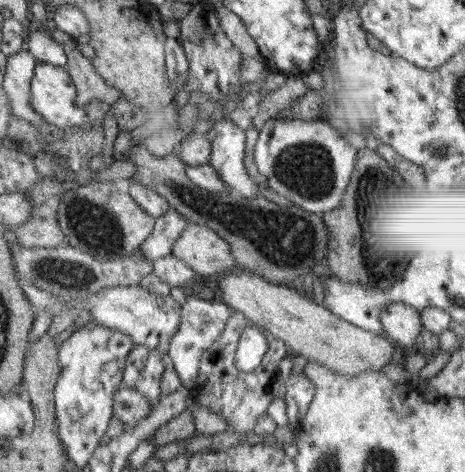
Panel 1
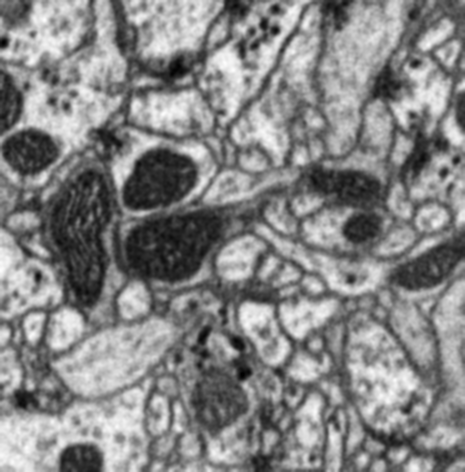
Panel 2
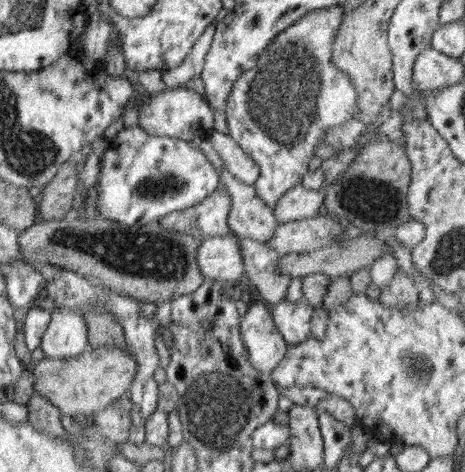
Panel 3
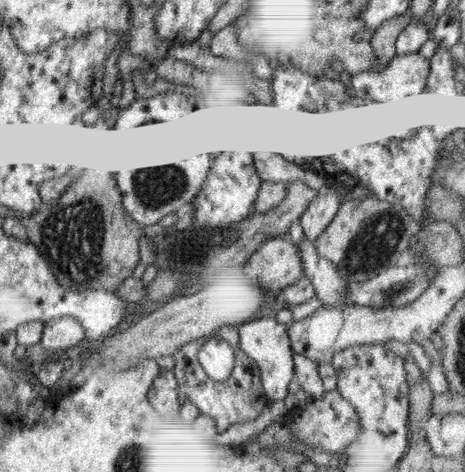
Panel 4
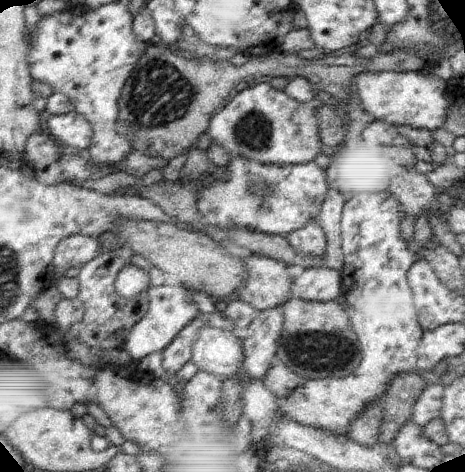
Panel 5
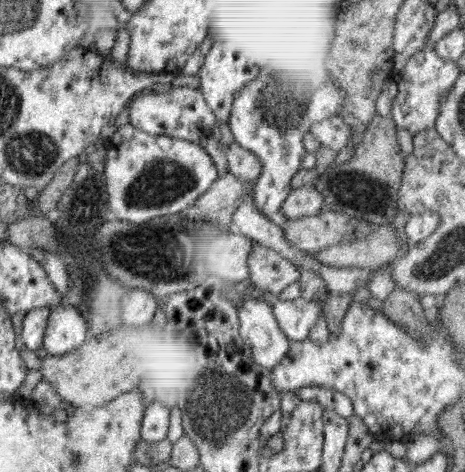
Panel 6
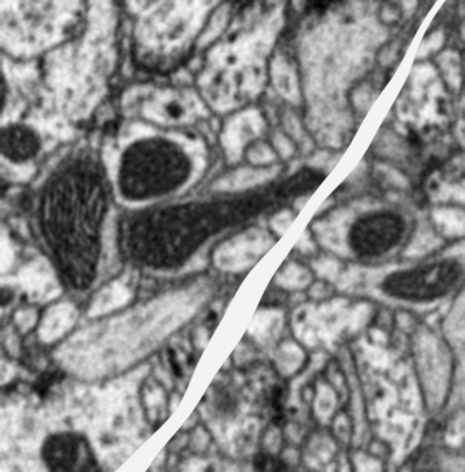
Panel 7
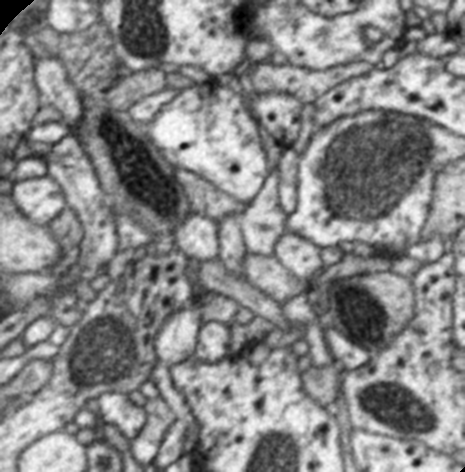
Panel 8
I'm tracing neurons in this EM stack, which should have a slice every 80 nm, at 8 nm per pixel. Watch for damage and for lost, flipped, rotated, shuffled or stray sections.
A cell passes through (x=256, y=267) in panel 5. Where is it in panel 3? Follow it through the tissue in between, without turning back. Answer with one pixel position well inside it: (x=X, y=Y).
(x=219, y=258)

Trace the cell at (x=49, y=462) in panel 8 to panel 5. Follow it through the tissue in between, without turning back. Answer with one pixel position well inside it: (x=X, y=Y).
(x=52, y=441)

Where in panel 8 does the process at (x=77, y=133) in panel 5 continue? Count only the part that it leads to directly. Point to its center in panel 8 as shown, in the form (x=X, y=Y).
(x=42, y=200)

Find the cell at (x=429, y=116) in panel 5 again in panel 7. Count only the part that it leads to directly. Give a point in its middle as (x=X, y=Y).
(x=171, y=7)

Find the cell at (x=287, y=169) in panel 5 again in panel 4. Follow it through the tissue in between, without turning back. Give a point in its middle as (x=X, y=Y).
(x=228, y=197)

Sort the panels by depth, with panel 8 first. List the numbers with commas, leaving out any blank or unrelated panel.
8, 3, 6, 2, 7, 1, 4, 5

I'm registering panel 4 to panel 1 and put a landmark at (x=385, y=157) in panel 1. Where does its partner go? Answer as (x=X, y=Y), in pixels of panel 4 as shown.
(x=80, y=176)

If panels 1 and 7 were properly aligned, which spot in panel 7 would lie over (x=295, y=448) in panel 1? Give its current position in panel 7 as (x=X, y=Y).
(x=174, y=451)

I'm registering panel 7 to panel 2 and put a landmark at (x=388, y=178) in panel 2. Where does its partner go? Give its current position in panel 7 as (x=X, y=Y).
(x=398, y=185)

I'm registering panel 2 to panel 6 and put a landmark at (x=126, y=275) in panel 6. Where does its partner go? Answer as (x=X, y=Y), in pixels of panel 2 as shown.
(x=126, y=275)

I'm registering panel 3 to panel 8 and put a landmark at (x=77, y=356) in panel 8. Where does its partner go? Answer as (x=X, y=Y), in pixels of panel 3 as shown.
(x=202, y=430)

